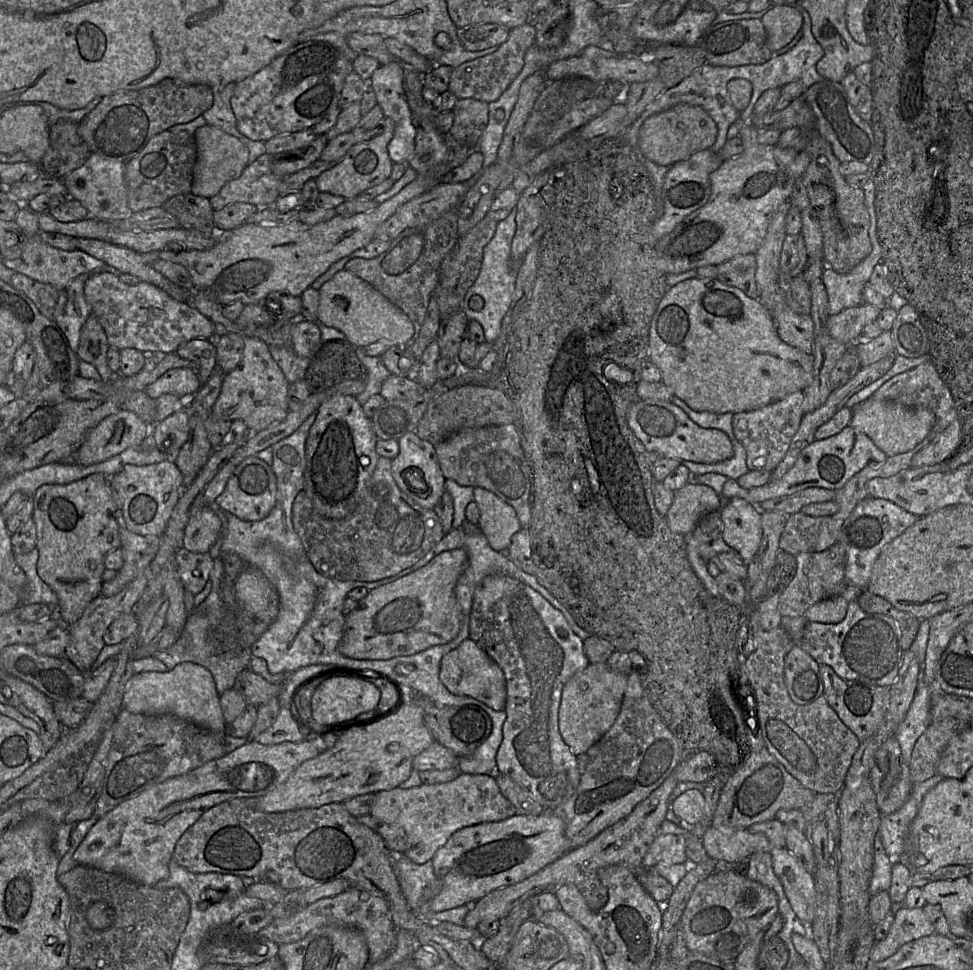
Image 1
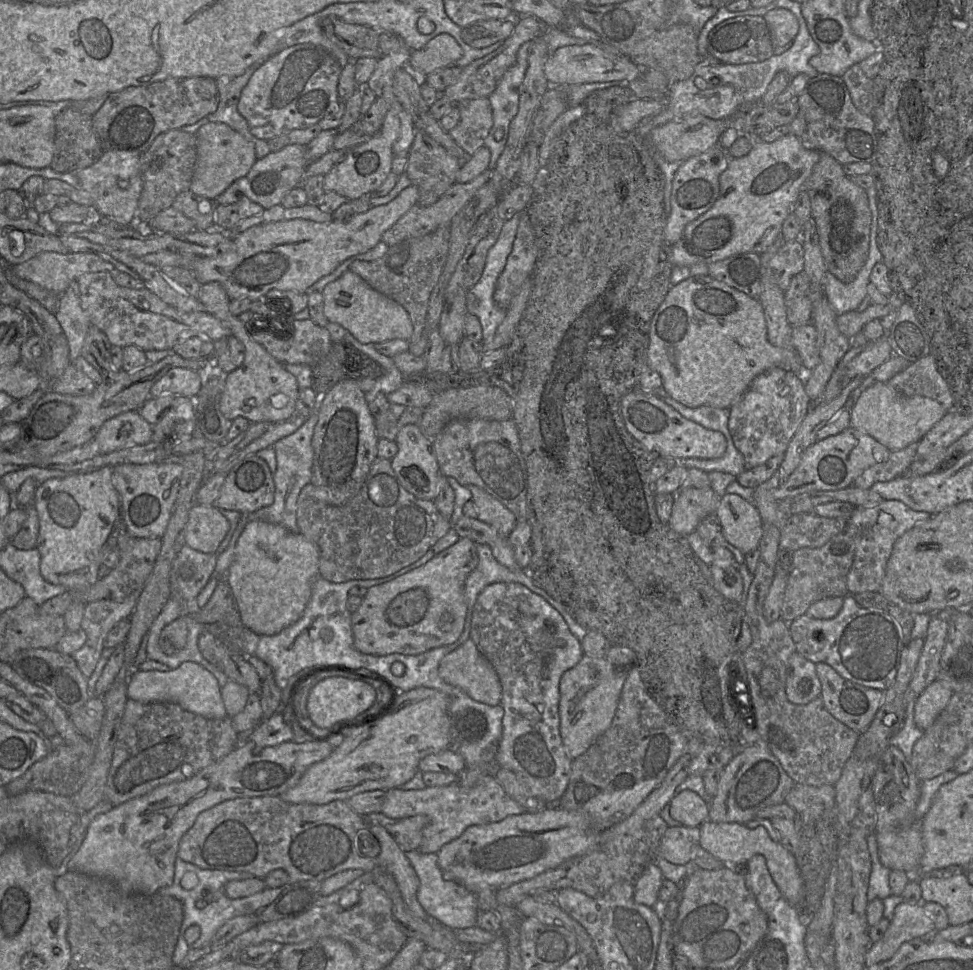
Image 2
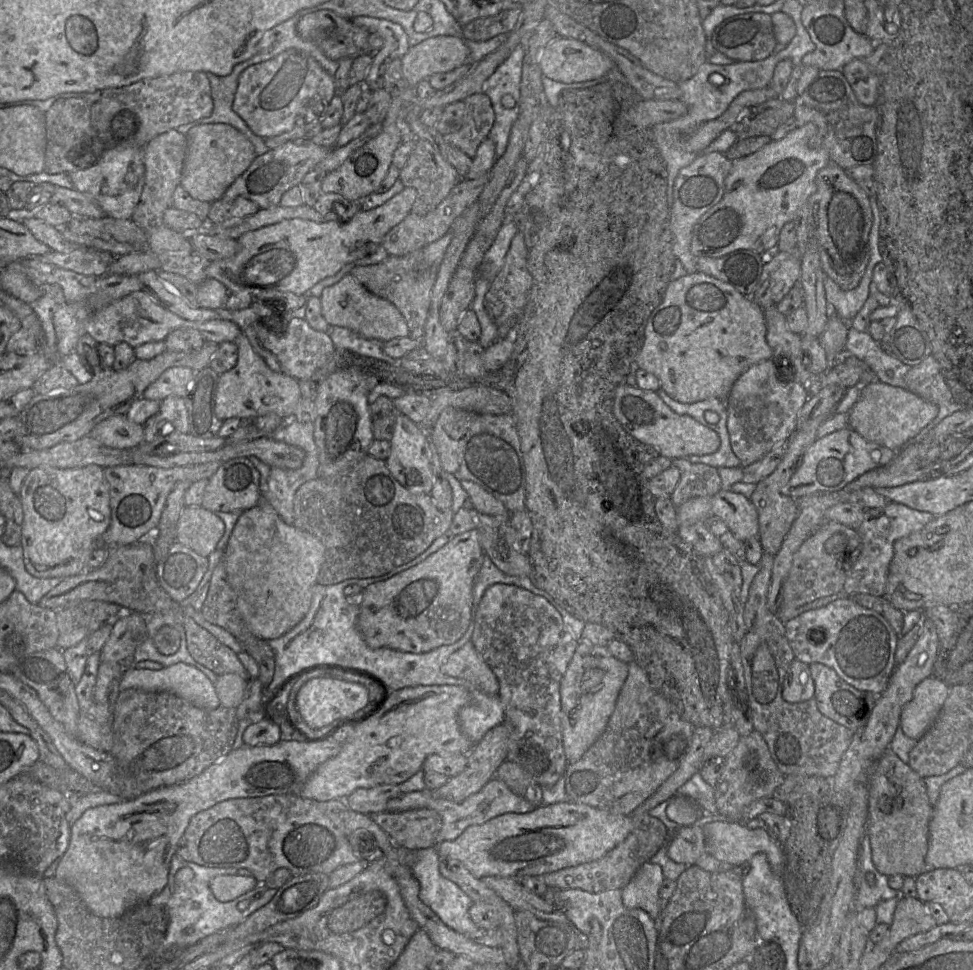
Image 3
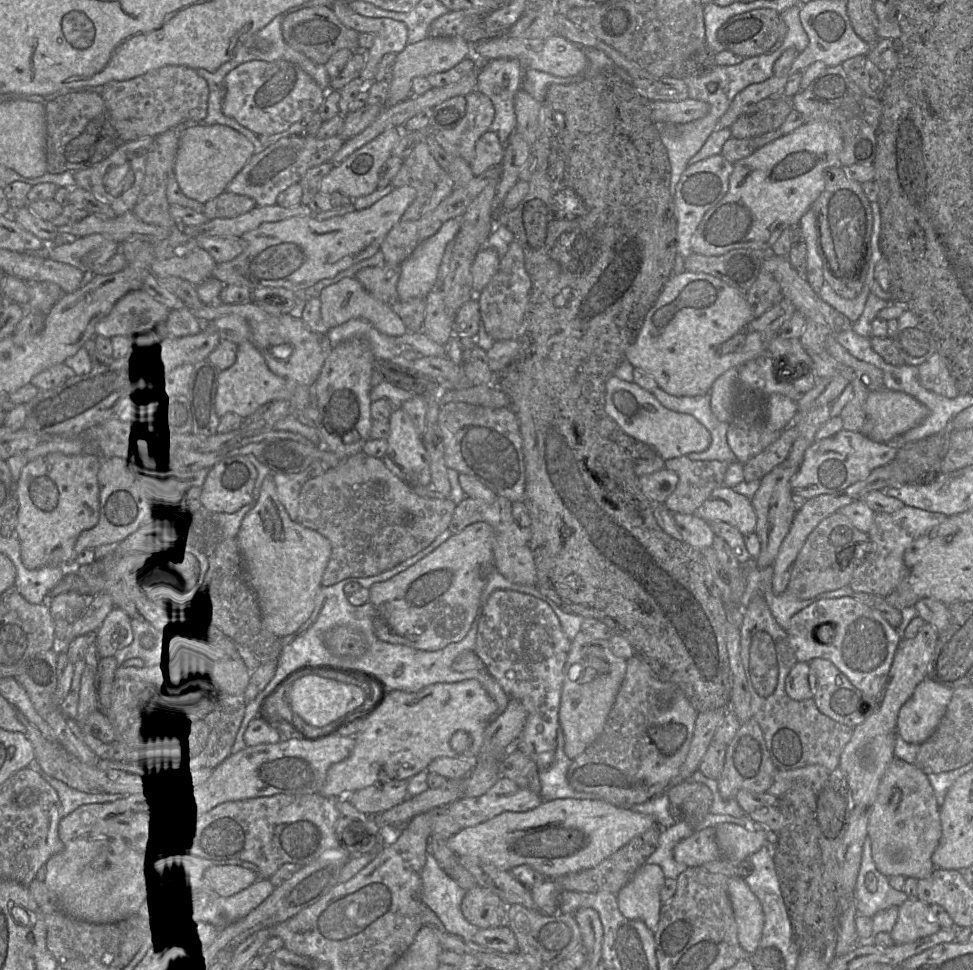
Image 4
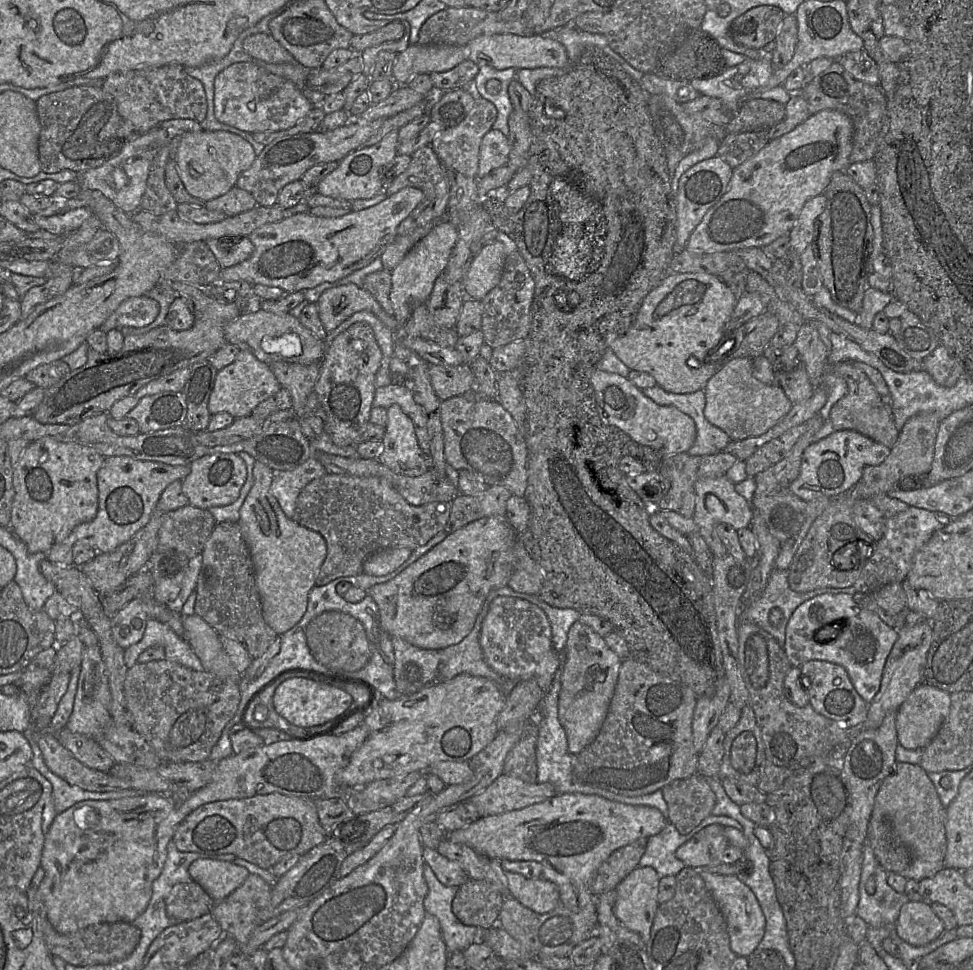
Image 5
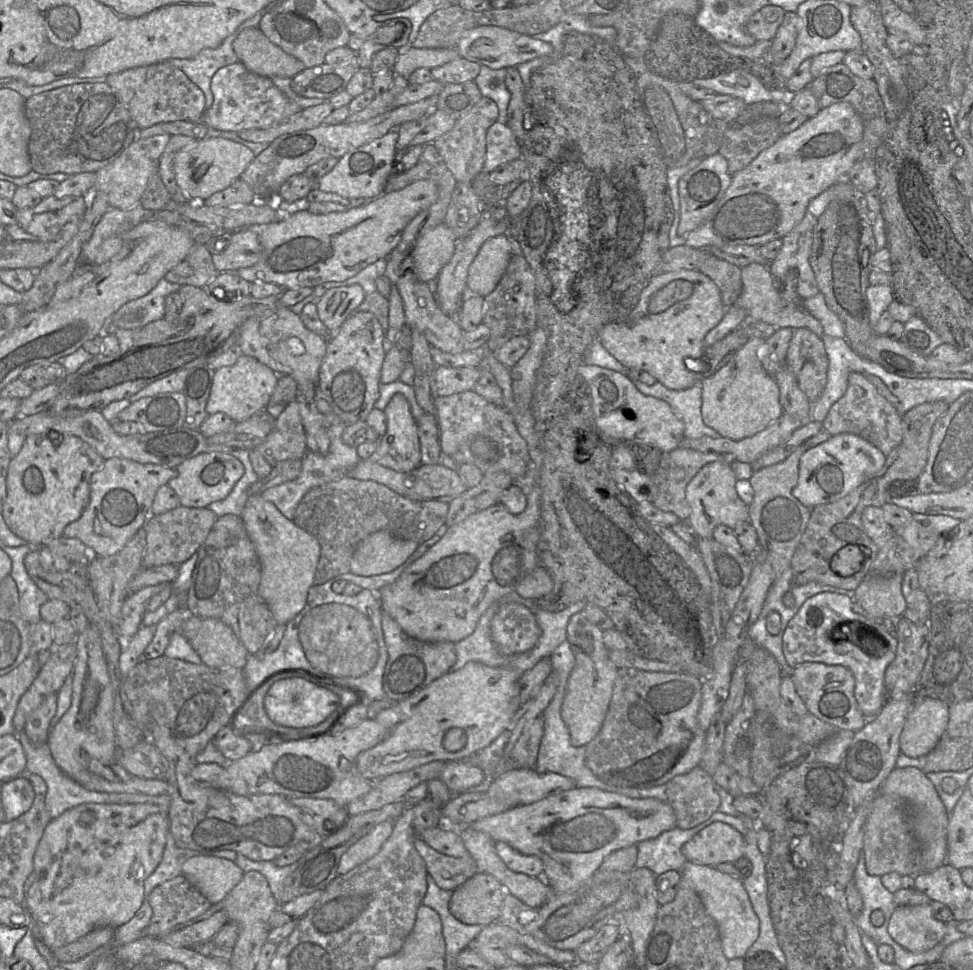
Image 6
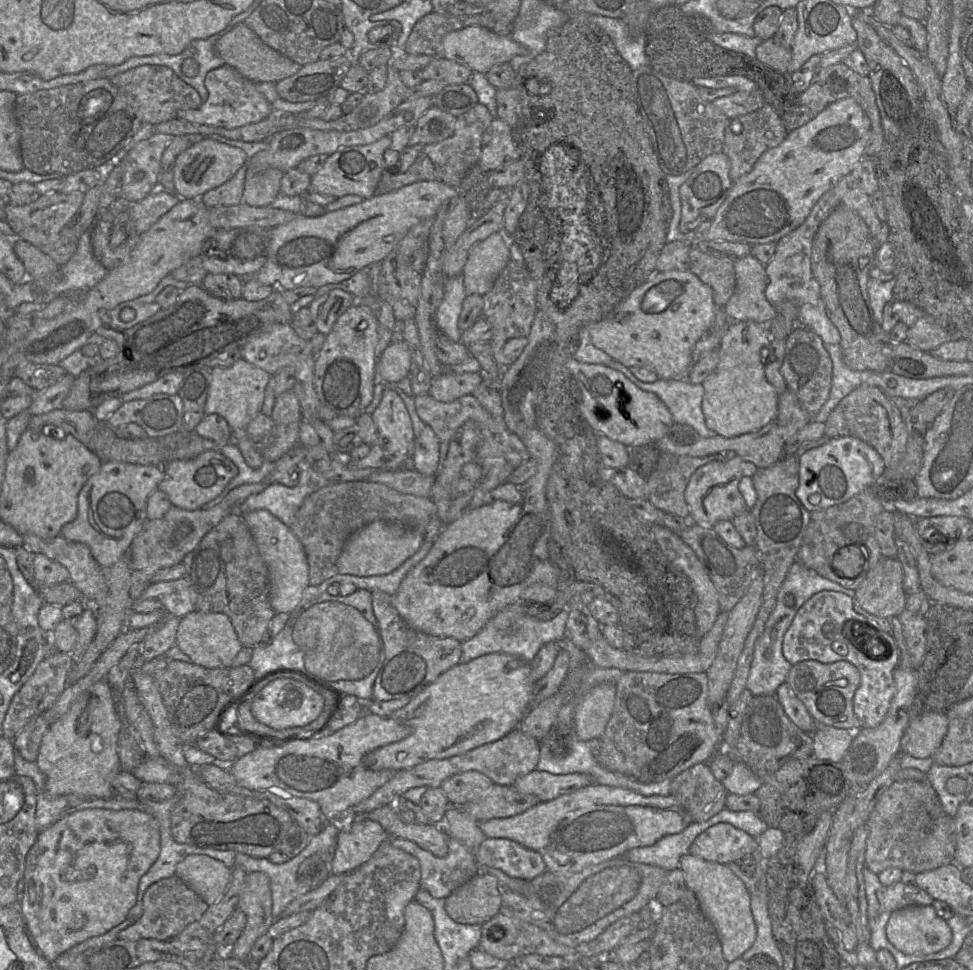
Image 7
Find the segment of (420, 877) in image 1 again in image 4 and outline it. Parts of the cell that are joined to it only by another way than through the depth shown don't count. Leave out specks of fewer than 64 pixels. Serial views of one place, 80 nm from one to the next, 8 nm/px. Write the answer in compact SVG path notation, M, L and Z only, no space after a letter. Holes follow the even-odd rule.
M430 853L426 854L421 880L422 904L435 913L448 933L471 941L479 928L470 924L461 912L465 890L439 867Z

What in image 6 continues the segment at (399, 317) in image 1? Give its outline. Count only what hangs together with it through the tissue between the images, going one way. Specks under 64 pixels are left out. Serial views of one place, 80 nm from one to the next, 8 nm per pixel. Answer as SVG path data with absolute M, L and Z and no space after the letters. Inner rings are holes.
M360 285L326 291L315 301L320 320L330 332L336 332L346 318L363 302L365 296Z

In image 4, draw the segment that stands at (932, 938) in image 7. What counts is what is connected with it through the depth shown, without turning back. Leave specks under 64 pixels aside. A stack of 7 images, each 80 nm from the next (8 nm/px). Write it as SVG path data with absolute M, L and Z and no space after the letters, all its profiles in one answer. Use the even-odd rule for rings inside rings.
M916 897L909 898L898 907L898 917L890 936L895 944L903 944L935 934L940 929L929 904Z

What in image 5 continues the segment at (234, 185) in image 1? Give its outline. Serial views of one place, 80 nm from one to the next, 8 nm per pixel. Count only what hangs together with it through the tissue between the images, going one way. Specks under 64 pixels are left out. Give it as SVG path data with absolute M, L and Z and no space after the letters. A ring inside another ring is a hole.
M350 119L345 125L331 131L317 130L275 139L265 146L252 165L239 176L235 186L251 193L257 206L274 206L277 204L278 195L284 186L300 180L304 173L315 165L327 162L339 163L348 153L356 150L375 134L383 120L357 122L355 119Z

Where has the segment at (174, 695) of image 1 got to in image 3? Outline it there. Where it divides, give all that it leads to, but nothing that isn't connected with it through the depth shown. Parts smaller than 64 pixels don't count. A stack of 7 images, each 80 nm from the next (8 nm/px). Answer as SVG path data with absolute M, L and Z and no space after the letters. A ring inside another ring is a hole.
M181 662L159 670L132 666L124 673L120 683L121 691L129 688L136 688L149 692L170 692L204 710L213 710L221 706L214 683L202 670L188 663Z

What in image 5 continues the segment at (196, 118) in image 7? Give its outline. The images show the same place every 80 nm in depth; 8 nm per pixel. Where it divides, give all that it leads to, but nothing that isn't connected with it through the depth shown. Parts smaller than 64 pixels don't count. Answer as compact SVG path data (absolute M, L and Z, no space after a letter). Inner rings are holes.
M237 62L225 68L216 76L214 90L216 119L251 134L291 128L313 108L292 81L270 73L255 62Z

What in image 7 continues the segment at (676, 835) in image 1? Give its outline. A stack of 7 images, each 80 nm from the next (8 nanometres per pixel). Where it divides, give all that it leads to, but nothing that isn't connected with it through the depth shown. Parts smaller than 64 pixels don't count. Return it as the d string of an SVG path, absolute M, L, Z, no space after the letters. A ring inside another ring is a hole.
M716 823L701 832L689 853L720 864L738 862L759 848L758 839L729 823Z

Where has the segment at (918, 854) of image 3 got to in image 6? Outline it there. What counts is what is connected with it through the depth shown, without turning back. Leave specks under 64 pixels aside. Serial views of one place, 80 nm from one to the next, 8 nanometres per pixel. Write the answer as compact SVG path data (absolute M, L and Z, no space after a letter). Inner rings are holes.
M895 767L881 784L879 794L889 794L905 800L912 808L910 818L913 834L921 848L923 872L931 872L947 859L949 814L934 784L919 768Z

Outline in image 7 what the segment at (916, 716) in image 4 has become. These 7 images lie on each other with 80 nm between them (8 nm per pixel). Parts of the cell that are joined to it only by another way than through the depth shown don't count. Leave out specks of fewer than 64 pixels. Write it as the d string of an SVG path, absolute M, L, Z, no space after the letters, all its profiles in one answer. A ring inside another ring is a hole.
M946 711L925 712L909 723L901 740L902 754L931 758L940 747L948 729Z

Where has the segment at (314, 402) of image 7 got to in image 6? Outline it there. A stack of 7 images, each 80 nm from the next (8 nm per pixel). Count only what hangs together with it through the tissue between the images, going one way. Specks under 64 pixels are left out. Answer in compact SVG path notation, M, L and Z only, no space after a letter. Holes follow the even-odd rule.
M278 306L273 312L248 318L240 327L239 342L242 354L254 357L280 375L290 375L297 385L314 383L315 395L321 361L326 352L323 337L307 329L300 316L290 308Z

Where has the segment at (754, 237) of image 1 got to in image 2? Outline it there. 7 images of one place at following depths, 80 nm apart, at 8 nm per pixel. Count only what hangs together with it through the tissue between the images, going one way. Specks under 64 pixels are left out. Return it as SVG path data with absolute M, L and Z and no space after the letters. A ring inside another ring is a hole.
M740 132L740 136L746 136L751 142L752 148L750 152L740 158L730 158L727 168L721 173L719 177L719 196L713 206L697 219L690 222L684 229L681 238L673 245L671 245L671 261L674 267L690 267L697 263L710 263L724 260L728 257L739 253L755 252L761 254L765 252L776 240L781 237L781 228L786 217L793 212L795 202L800 191L804 188L804 184L810 176L814 165L820 158L821 151L806 149L800 140L793 134L788 133L773 142L764 142L760 136L744 134Z

